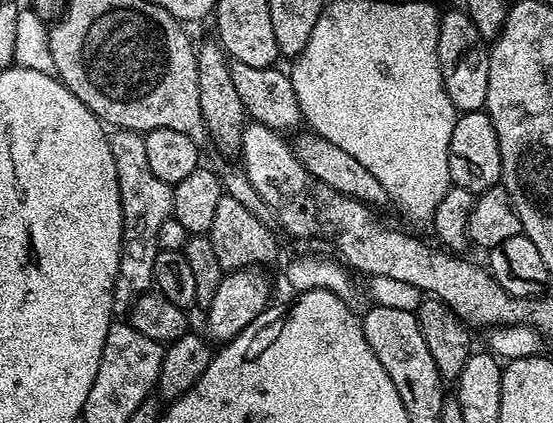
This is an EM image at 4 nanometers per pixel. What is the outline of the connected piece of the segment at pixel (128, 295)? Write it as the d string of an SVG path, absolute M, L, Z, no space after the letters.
M127 129L109 134L112 159L116 159L120 203L122 204L122 258L114 280L114 311L129 314L134 300L154 284L154 264L160 248L160 227L174 212L174 190L164 179L156 179L148 167L148 154L144 152L144 136Z

